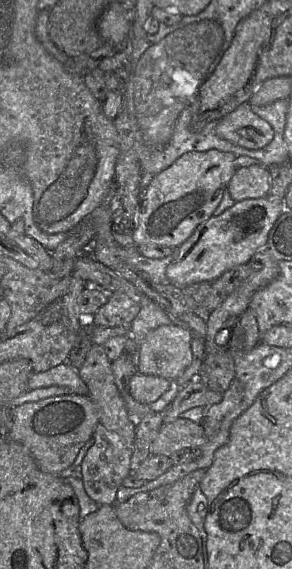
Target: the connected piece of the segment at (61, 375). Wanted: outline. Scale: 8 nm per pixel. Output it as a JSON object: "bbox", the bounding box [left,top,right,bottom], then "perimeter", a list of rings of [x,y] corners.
{"bbox":[28,363,88,394],"perimeter":[[[68,363],[60,364],[45,372],[33,373],[28,381],[28,390],[50,386],[62,386],[70,388],[77,394],[88,394],[88,387]]]}

